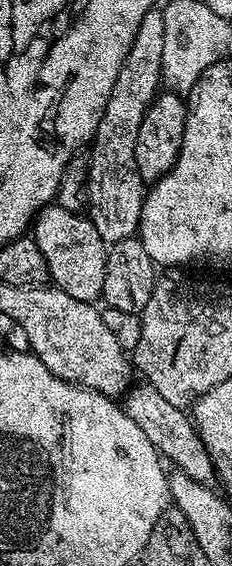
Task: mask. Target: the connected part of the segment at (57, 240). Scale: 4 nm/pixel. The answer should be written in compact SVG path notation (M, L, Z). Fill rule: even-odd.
M56 204L44 206L37 211L31 237L39 244L43 260L47 260L49 282L52 285L67 292L67 296L75 296L75 300L96 303L101 298L109 251L103 236L99 236L99 231L95 224L91 224L89 217Z

